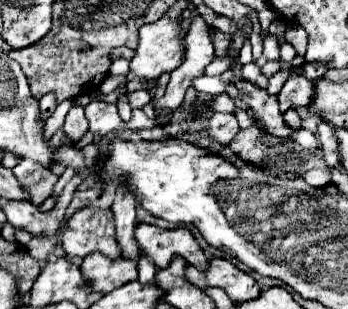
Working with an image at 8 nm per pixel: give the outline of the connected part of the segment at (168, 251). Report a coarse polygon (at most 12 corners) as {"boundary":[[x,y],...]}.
{"boundary":[[139,223],[135,241],[159,269],[175,255],[201,271],[207,257],[187,227]]}

